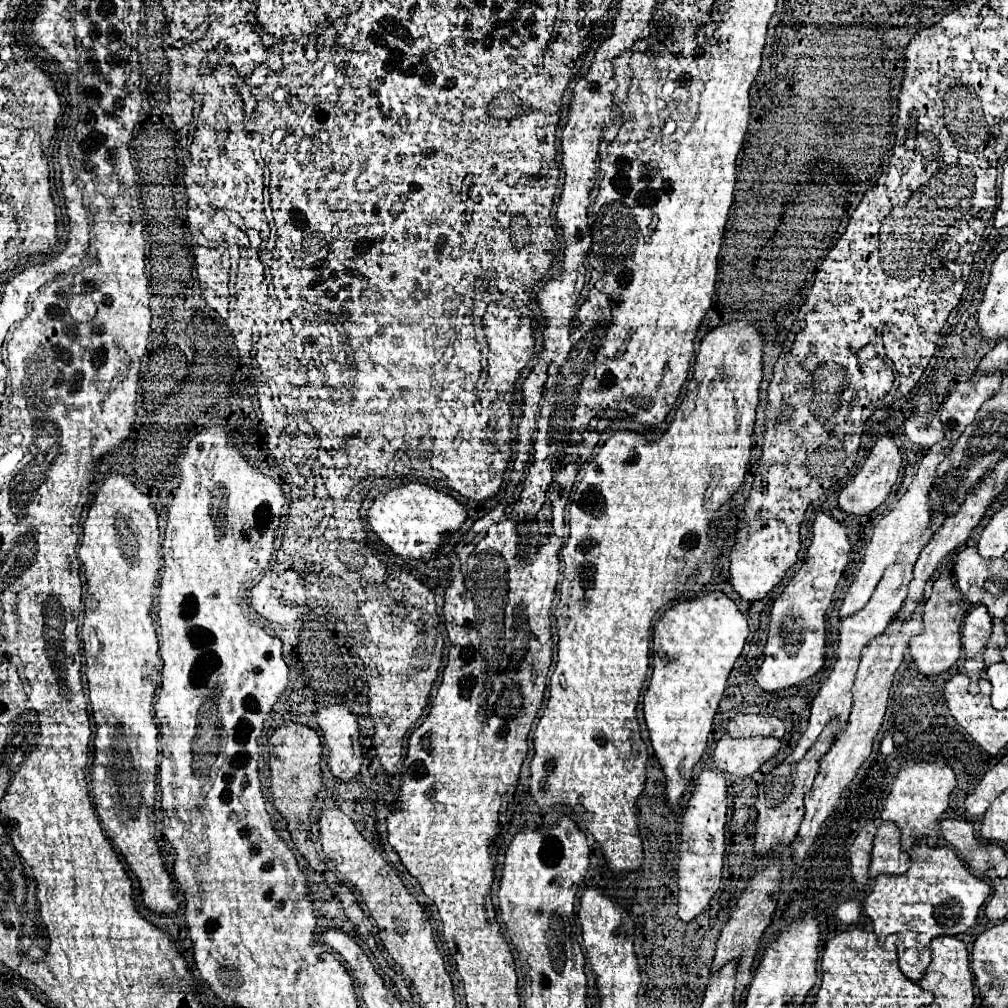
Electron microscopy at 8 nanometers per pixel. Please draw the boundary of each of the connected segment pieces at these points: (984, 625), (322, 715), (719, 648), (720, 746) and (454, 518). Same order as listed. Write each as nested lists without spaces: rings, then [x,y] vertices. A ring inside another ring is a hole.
[[[975,606],[965,622],[963,622],[963,628],[961,628],[961,642],[963,642],[963,652],[967,656],[967,672],[969,674],[975,674],[973,678],[979,678],[979,672],[983,670],[983,664],[977,664],[975,662],[969,662],[969,660],[975,660],[973,654],[981,654],[983,648],[985,648],[985,642],[991,634],[991,616],[987,612],[985,606]]]
[[[329,704],[315,710],[315,718],[327,748],[329,770],[339,780],[351,780],[363,762],[359,728],[343,704]]]
[[[709,592],[709,594],[701,596],[701,598],[693,598],[693,600],[687,600],[687,602],[681,602],[681,604],[677,604],[677,606],[673,606],[671,610],[667,610],[667,612],[663,614],[663,618],[661,618],[661,620],[657,622],[657,626],[655,626],[655,632],[653,632],[653,650],[657,650],[657,654],[655,654],[655,658],[653,658],[655,662],[653,662],[651,682],[649,682],[649,688],[645,690],[645,696],[643,696],[643,714],[645,714],[645,724],[647,724],[649,734],[651,734],[651,736],[649,736],[651,746],[653,746],[653,750],[655,750],[655,756],[657,756],[657,760],[659,760],[663,772],[665,772],[665,778],[667,778],[667,784],[665,784],[667,808],[669,808],[675,816],[679,816],[679,812],[681,812],[681,796],[683,796],[683,792],[687,790],[687,786],[689,786],[689,782],[691,782],[693,766],[701,760],[701,756],[703,756],[703,752],[705,752],[707,738],[709,738],[709,732],[711,732],[711,726],[713,726],[713,716],[715,716],[715,712],[717,712],[717,708],[719,708],[721,696],[723,696],[725,686],[727,686],[727,676],[729,676],[729,672],[731,672],[735,660],[739,658],[743,646],[745,646],[747,634],[749,634],[749,630],[747,630],[747,620],[745,620],[745,616],[739,612],[739,608],[735,606],[735,602],[733,602],[731,598],[727,598],[723,592]]]
[[[725,734],[715,746],[713,762],[719,770],[725,770],[737,778],[745,778],[753,774],[777,750],[779,740],[773,736],[731,738],[729,734]]]
[[[419,482],[399,484],[397,488],[391,488],[385,494],[379,494],[367,510],[367,522],[371,530],[395,554],[405,558],[415,558],[415,560],[431,558],[433,552],[443,544],[445,536],[463,526],[465,518],[467,518],[467,512],[453,496]]]

